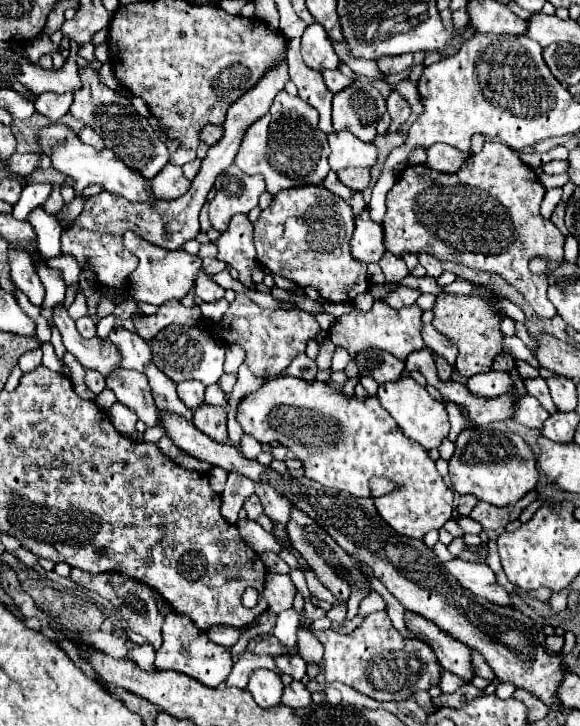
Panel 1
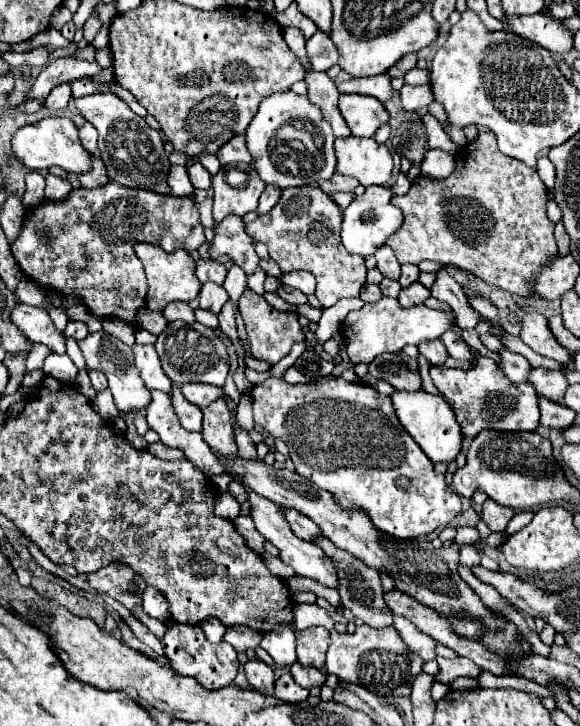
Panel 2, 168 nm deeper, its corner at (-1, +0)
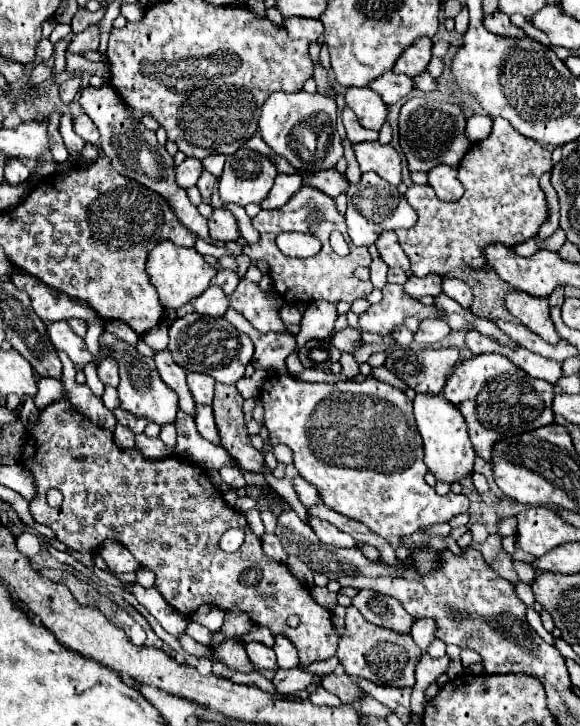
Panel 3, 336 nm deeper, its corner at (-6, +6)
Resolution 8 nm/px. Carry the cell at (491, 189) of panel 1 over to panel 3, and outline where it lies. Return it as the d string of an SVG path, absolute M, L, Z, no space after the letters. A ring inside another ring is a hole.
M494 118L492 134L486 140L476 142L466 152L462 164L458 166L458 178L464 184L466 194L456 204L438 200L430 186L410 186L408 192L404 194L408 204L418 212L418 222L414 228L396 230L396 234L398 234L400 246L410 258L410 268L414 276L428 276L430 272L440 272L444 276L456 268L476 270L476 268L486 266L484 248L490 242L504 242L508 246L516 246L520 242L526 242L528 238L534 238L538 234L538 228L548 216L546 198L538 186L538 180L550 168L552 168L552 158L550 158L548 148L536 144L534 140L520 136L508 120Z

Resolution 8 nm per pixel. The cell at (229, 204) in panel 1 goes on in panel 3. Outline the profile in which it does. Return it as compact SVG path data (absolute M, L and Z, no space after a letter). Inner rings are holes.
M240 148L226 158L218 184L220 198L226 204L232 202L238 206L246 206L250 202L260 204L268 196L276 176L278 170L272 160L248 148Z

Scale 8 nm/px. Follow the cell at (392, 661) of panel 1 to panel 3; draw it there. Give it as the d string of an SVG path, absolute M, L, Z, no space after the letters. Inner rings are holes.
M352 606L346 608L346 632L338 642L336 658L340 660L348 676L366 678L380 686L412 686L414 666L416 666L416 660L420 660L420 656L422 652L414 644L410 634L398 634L392 630L380 628L364 620L364 616L356 612L356 608Z

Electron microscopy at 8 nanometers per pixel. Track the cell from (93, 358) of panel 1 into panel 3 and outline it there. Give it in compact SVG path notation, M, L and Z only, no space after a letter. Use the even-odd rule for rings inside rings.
M104 332L100 336L100 342L114 346L114 354L110 354L110 356L116 358L116 362L120 364L120 386L118 386L120 408L126 412L132 412L134 416L144 416L150 422L156 422L160 426L174 424L176 412L178 412L178 394L162 382L154 360L138 354L138 350L134 346L130 346L122 340L116 340L110 332Z

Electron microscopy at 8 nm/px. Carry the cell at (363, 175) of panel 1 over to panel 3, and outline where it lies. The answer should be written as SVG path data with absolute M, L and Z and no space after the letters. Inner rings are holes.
M334 168L332 170L320 170L320 172L304 178L302 184L318 188L320 192L324 192L330 198L336 198L340 192L344 192L348 188L348 180L340 172L336 172Z

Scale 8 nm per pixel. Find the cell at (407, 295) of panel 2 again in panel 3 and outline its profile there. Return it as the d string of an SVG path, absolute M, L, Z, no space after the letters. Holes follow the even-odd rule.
M432 272L426 278L418 278L418 276L410 276L404 284L404 290L412 296L412 298L420 298L420 296L438 296L442 294L442 276Z

